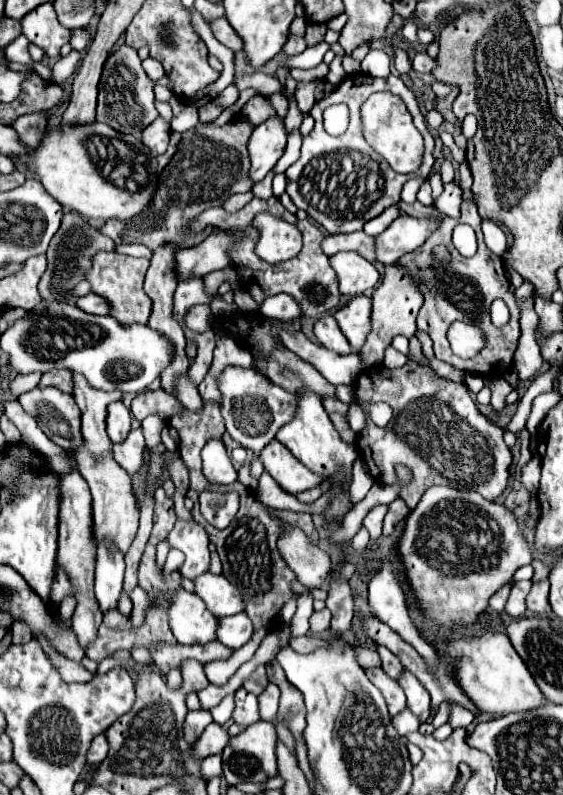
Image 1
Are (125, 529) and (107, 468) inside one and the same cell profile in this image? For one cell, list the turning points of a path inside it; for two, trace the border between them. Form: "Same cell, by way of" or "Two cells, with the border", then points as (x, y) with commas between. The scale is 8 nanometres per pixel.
Same cell, by way of (117, 499)

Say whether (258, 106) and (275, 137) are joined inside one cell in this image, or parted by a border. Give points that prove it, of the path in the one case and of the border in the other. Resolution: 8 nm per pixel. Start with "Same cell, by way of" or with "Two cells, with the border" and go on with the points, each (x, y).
Two cells, with the border (255, 126), (260, 125), (260, 123), (263, 123), (264, 121), (266, 121), (266, 119), (269, 119), (271, 116), (274, 116), (276, 114)

